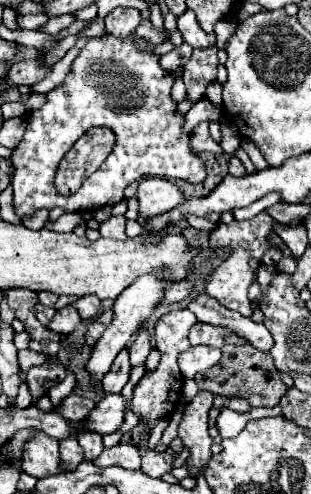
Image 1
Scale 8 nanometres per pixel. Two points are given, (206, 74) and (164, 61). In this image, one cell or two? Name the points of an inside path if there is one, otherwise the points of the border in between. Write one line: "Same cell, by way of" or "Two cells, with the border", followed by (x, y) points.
Two cells, with the border (181, 70), (181, 68), (190, 60), (190, 57), (193, 53), (193, 48)

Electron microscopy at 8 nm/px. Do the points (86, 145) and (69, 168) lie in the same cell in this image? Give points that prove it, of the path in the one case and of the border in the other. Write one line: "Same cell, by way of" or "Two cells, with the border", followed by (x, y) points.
Same cell, by way of (81, 158)

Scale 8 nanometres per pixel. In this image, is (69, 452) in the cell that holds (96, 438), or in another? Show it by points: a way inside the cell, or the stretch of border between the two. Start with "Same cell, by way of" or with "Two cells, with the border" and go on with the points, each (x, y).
Two cells, with the border (77, 436), (80, 447), (82, 447), (82, 449), (84, 450), (85, 460)

